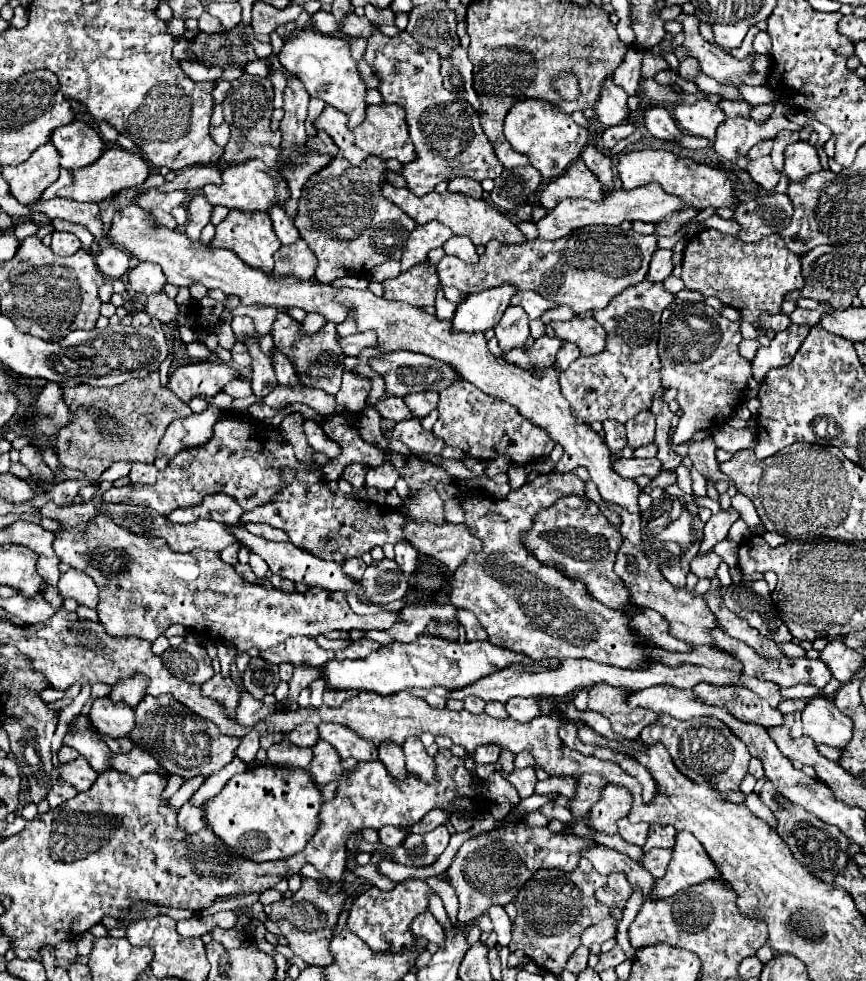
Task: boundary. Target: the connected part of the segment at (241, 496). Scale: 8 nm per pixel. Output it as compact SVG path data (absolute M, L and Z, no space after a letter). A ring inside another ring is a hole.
M227 411L225 417L221 417L221 421L215 425L215 437L209 443L205 443L203 447L191 447L191 449L175 455L175 459L171 459L171 463L167 463L167 467L157 473L155 485L127 485L127 487L115 487L115 489L119 489L119 495L117 495L119 501L147 505L147 507L155 509L159 515L169 515L171 511L175 511L179 507L197 505L203 501L205 495L213 495L213 493L231 495L245 511L251 511L263 503L269 503L279 493L279 489L281 489L279 467L281 465L293 467L297 471L297 479L303 479L307 483L323 481L321 471L309 471L299 465L299 461L295 459L295 455L291 451L291 445L283 441L279 427L273 429L273 427L253 425L251 421L241 421L235 411Z

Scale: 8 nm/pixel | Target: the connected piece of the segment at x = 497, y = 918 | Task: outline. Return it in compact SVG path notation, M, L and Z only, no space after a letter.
M489 907L487 909L487 915L489 919L493 921L495 925L495 933L497 933L497 943L501 947L507 947L509 941L511 941L511 919L507 917L505 909L503 907Z

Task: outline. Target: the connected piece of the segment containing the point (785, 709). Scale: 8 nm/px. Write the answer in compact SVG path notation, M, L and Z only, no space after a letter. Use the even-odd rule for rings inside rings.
M785 699L785 701L781 701L781 703L779 703L779 709L781 709L782 714L794 714L797 711L802 712L805 706L806 701L799 699Z

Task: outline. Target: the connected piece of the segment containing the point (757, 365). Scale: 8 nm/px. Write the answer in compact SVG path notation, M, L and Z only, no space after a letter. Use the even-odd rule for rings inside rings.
M789 325L785 331L779 331L771 345L767 347L759 347L755 361L751 363L753 367L753 377L757 381L763 381L763 377L767 375L769 369L775 367L783 367L787 363L791 363L791 357L795 355L795 351L799 351L803 339L809 335L811 327L803 327L803 325Z

